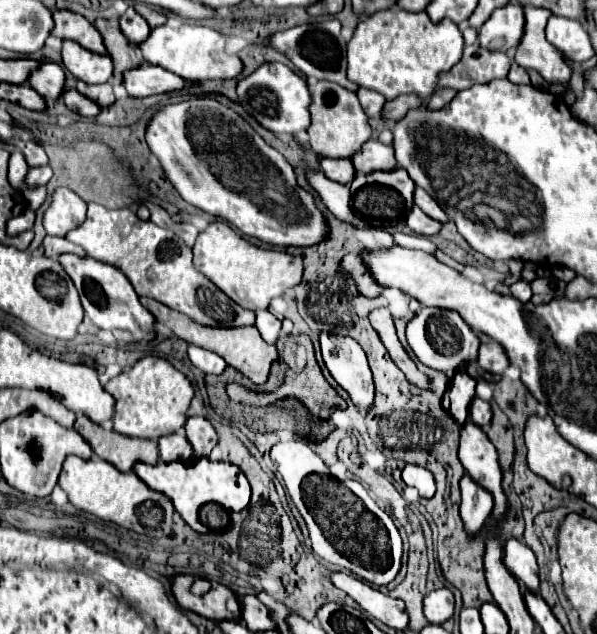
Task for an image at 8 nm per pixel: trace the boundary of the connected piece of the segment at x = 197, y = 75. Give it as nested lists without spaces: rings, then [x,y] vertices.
[[[161,25],[151,31],[149,39],[141,43],[141,53],[151,65],[159,65],[183,79],[209,81],[209,79],[239,79],[245,65],[239,55],[229,55],[225,51],[225,37],[219,31],[201,25],[181,25],[177,29]]]

